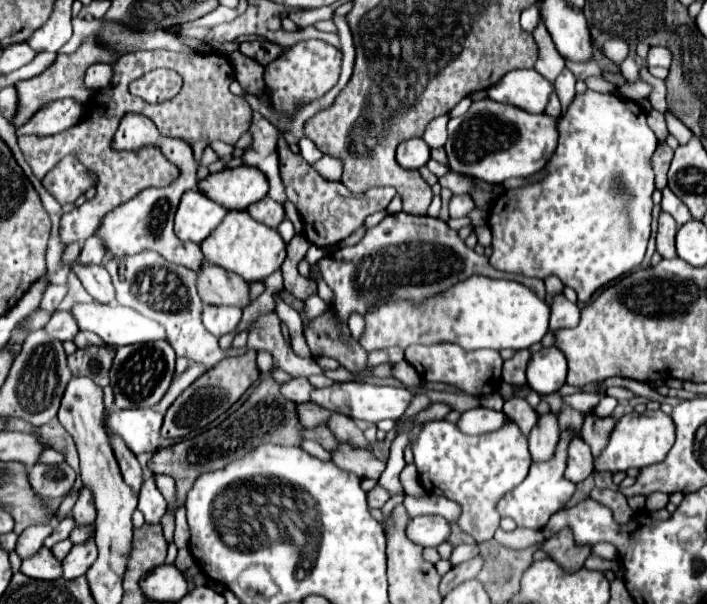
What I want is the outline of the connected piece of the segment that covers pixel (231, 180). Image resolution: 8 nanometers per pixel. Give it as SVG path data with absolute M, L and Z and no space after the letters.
M240 165L208 175L200 181L200 191L228 211L246 209L268 195L268 179L260 169Z

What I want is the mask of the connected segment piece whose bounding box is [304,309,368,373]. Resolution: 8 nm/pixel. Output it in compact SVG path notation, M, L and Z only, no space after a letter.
M330 309L310 323L310 327L304 331L304 337L312 355L334 357L352 373L364 371L368 367L366 351L360 347L360 343L352 339L348 325L340 327L340 323L336 323Z

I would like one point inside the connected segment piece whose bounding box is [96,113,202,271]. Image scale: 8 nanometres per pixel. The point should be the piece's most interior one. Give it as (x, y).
(144, 223)

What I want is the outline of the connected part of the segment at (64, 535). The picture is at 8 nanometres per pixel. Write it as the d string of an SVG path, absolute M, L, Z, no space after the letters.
M66 517L66 519L62 519L62 521L58 523L58 527L54 529L54 533L52 533L52 535L50 535L50 537L44 541L44 545L46 545L46 547L52 547L52 545L56 545L58 541L62 541L62 539L68 539L74 527L76 527L76 523L74 523L74 519L72 519L72 517Z

